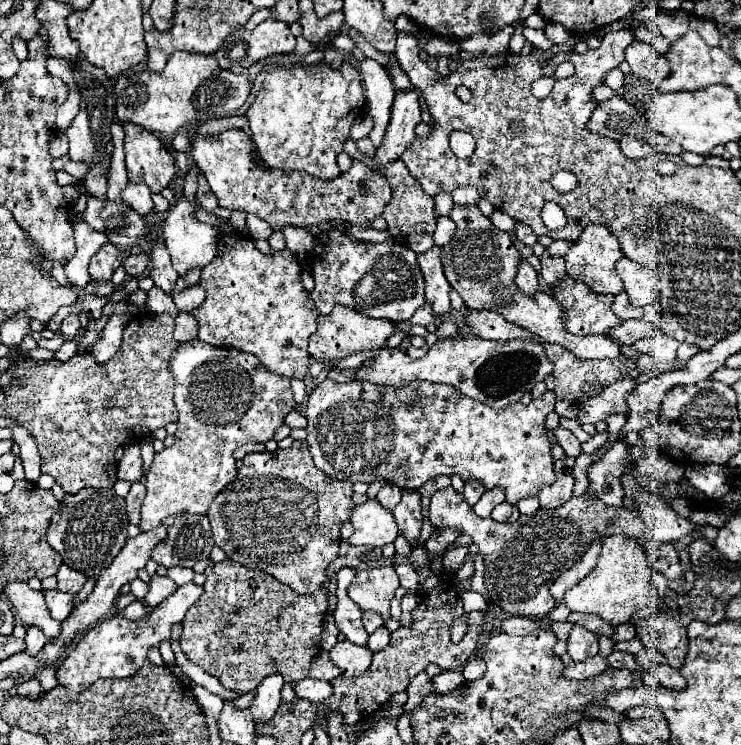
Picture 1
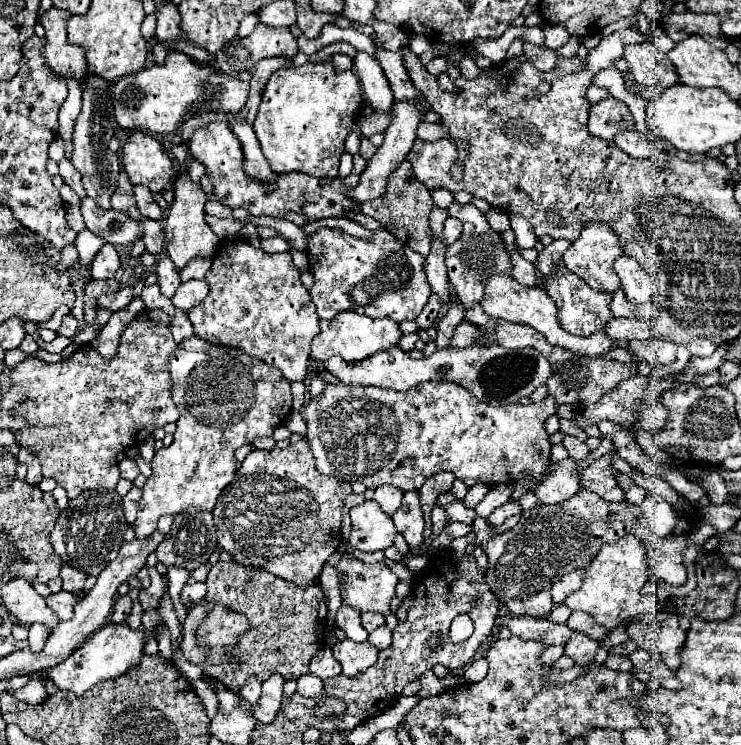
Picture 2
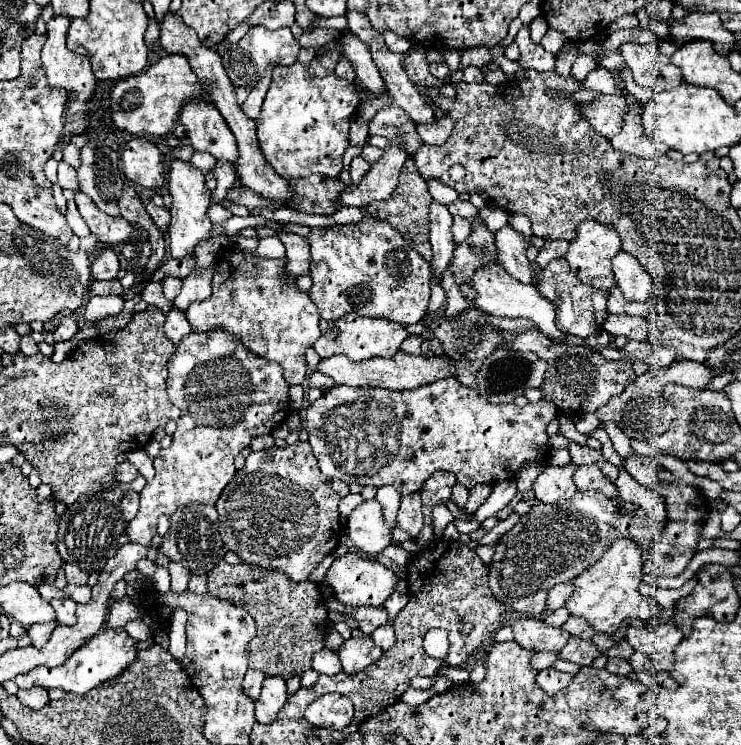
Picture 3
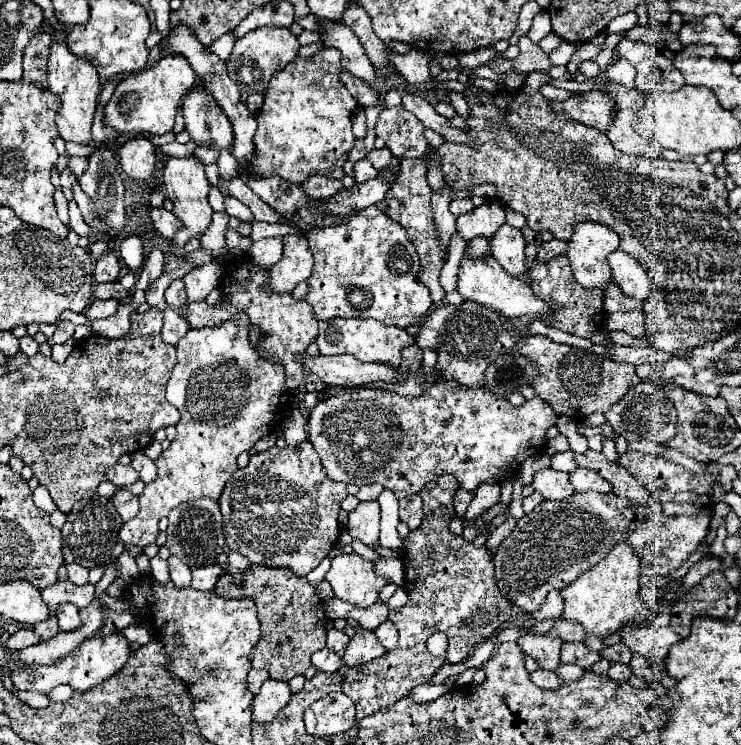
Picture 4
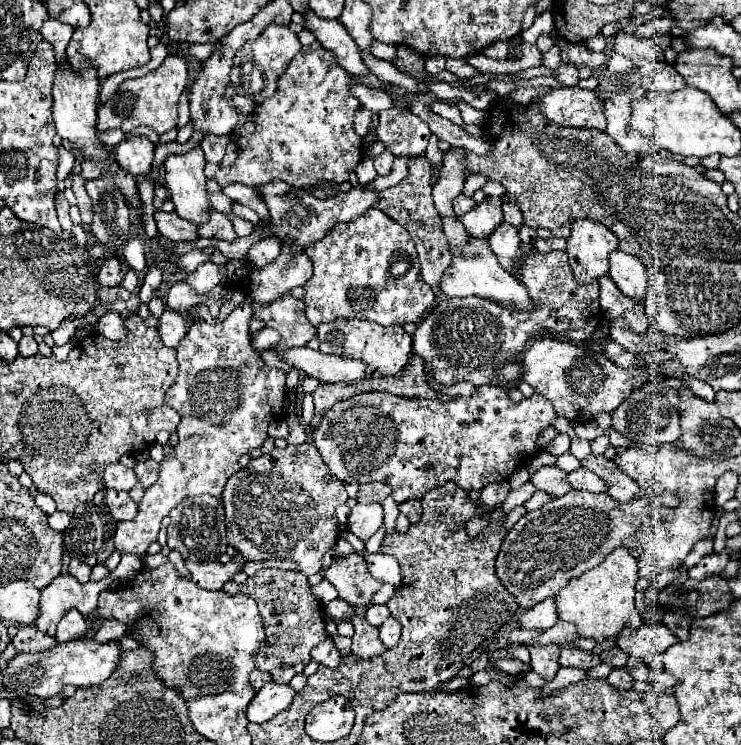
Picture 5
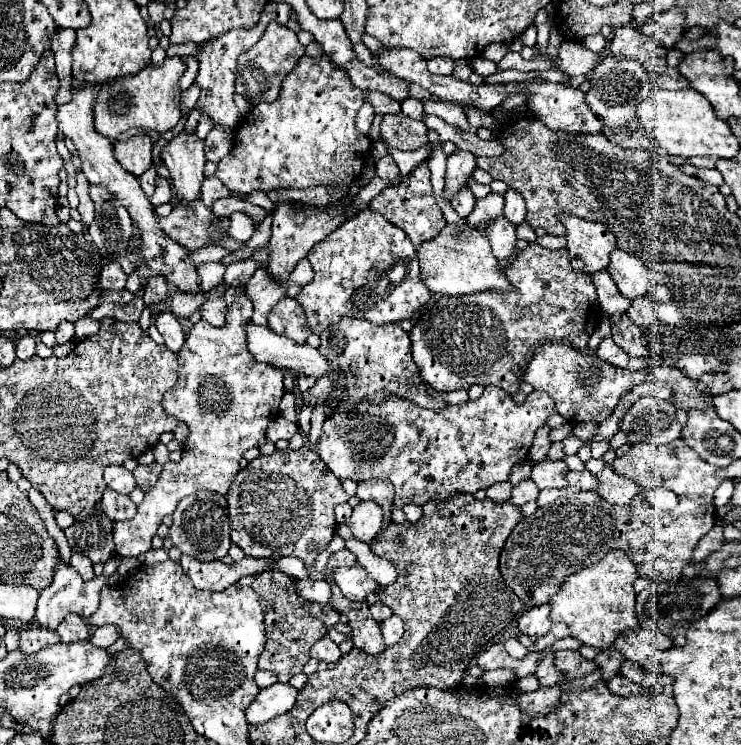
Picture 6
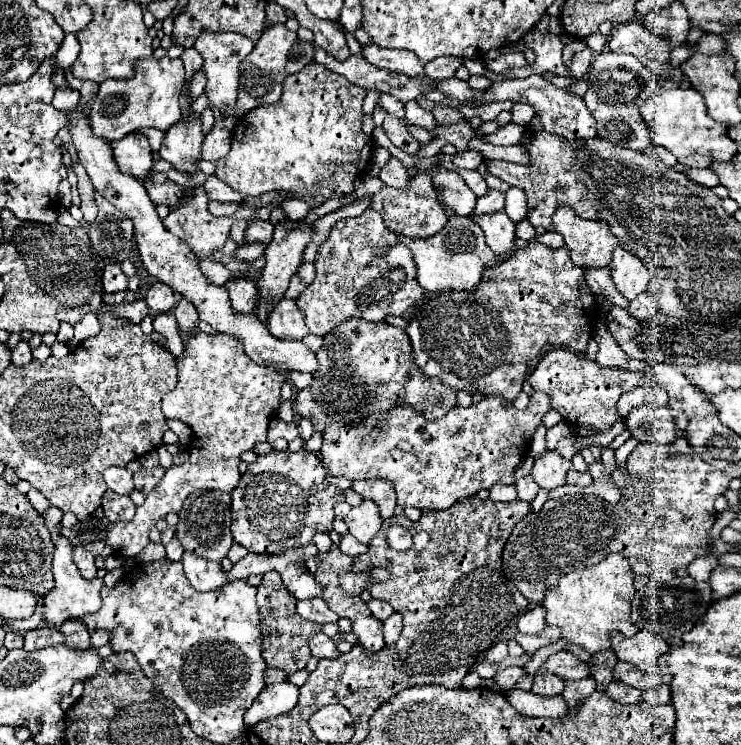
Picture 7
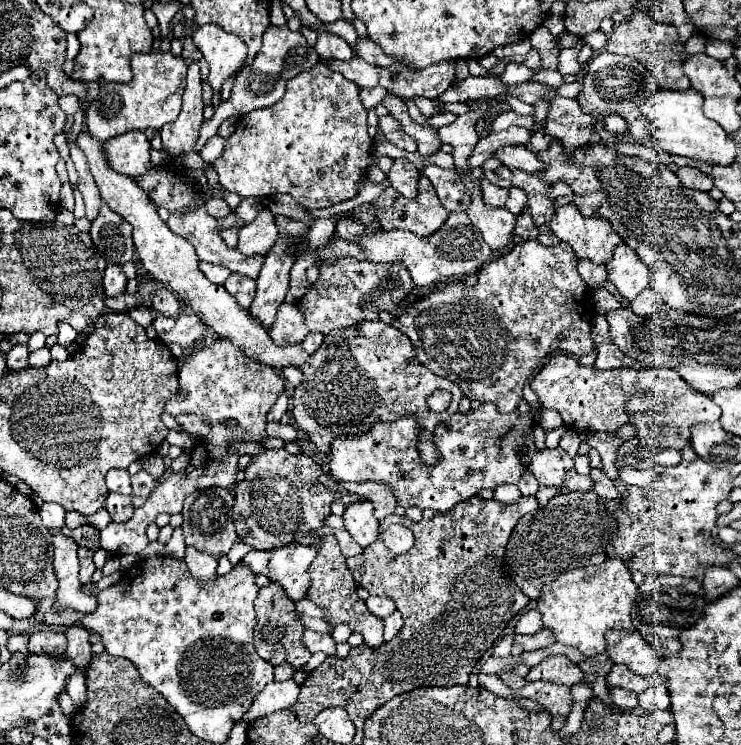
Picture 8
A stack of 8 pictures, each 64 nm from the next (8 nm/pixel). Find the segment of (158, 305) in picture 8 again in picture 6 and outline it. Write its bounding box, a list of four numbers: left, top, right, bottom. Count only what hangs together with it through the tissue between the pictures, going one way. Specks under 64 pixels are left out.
[144,276,170,306]

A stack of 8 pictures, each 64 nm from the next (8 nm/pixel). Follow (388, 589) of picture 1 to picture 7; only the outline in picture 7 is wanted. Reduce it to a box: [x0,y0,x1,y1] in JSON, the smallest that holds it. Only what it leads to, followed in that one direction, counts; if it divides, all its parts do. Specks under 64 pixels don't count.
[342,574,368,594]

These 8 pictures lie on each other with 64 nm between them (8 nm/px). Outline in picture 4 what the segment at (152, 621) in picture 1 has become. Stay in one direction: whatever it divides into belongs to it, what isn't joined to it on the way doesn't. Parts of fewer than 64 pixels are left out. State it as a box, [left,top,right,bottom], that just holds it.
[10,566,228,694]

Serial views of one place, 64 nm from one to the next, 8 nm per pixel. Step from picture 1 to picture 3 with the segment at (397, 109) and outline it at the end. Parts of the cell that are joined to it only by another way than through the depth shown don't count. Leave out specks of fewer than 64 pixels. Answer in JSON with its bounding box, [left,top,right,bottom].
[338,146,406,208]

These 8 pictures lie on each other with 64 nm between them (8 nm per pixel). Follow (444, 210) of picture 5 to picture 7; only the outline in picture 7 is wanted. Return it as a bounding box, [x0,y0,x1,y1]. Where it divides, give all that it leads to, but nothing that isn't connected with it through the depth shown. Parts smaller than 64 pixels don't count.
[454,150,484,170]

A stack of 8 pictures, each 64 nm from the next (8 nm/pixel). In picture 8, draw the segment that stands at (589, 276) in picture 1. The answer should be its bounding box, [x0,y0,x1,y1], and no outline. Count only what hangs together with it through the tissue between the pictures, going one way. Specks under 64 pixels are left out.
[550,204,620,264]

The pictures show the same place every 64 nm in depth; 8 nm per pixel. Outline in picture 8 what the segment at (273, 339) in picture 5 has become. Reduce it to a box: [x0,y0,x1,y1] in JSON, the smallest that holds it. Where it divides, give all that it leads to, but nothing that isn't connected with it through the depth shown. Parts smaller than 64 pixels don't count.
[78,132,308,368]

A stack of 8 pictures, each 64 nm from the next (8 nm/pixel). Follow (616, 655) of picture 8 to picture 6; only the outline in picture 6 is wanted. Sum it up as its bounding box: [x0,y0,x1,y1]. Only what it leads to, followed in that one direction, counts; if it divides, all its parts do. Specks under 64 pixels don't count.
[614,630,672,666]

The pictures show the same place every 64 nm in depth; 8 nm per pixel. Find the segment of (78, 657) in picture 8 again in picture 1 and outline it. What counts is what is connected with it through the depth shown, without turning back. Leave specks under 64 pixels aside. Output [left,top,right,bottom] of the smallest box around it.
[44,590,74,620]

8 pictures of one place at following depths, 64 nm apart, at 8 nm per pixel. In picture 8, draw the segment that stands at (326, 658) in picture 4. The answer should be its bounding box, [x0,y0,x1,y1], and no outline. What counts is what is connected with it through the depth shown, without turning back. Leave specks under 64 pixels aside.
[304,630,336,656]

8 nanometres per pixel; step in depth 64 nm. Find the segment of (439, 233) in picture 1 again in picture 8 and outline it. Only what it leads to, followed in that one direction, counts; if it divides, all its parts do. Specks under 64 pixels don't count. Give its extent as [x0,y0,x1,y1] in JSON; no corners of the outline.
[482,178,508,206]

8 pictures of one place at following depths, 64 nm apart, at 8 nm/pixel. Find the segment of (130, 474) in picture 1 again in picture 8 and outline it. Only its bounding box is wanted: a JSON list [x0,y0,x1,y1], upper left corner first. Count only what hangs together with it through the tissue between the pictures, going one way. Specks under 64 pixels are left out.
[106,470,132,494]

